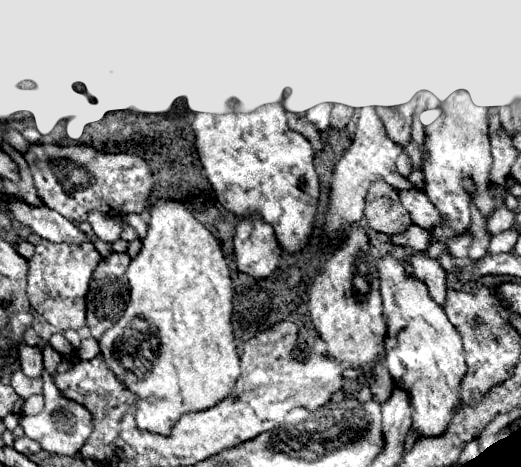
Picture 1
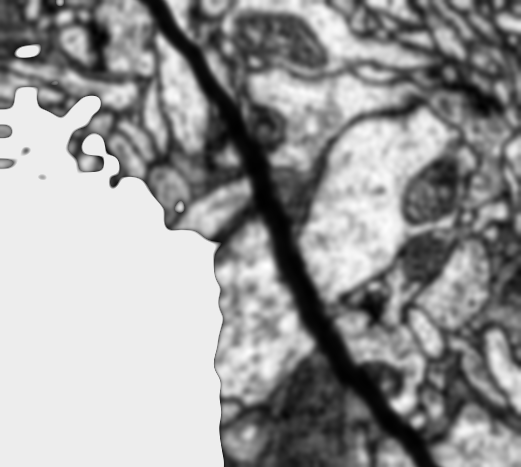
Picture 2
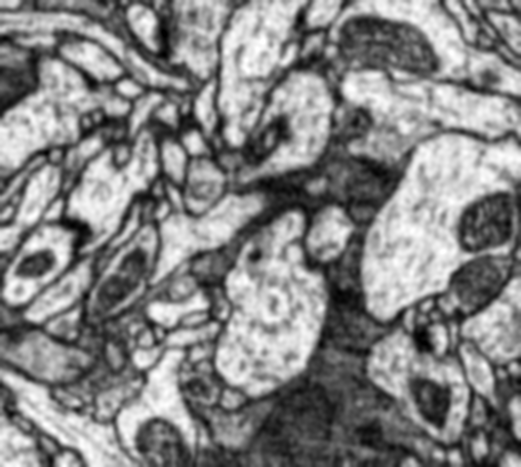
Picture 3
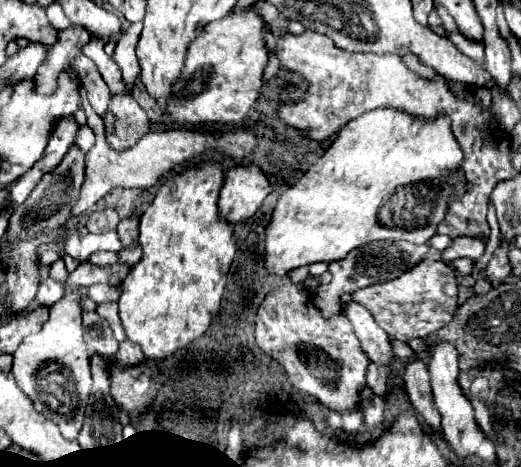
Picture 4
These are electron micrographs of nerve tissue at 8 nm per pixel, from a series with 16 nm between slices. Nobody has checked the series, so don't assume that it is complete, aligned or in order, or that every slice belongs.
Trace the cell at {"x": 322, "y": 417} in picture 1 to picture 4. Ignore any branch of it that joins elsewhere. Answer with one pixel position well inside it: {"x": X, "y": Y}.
{"x": 393, "y": 30}

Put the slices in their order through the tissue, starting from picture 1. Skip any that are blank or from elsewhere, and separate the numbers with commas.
1, 3, 4, 2

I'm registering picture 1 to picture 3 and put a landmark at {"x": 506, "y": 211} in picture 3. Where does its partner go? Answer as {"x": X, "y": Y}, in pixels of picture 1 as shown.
{"x": 128, "y": 371}

